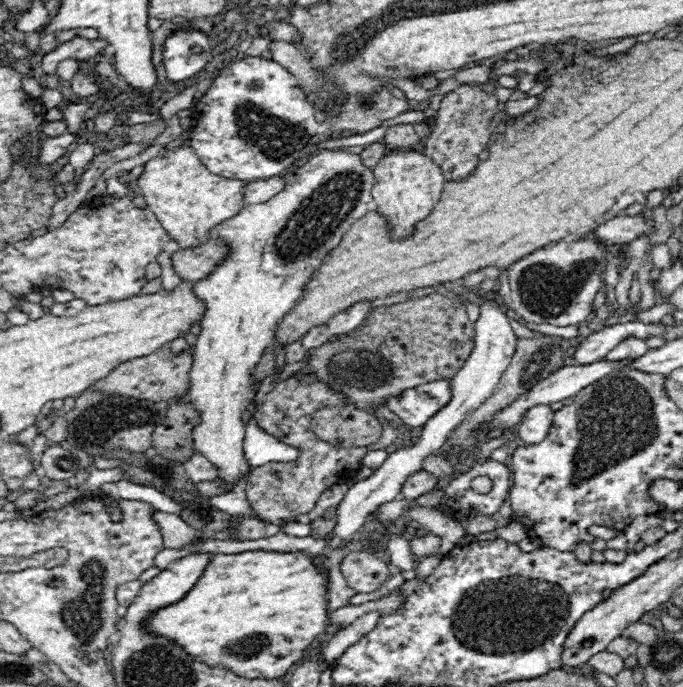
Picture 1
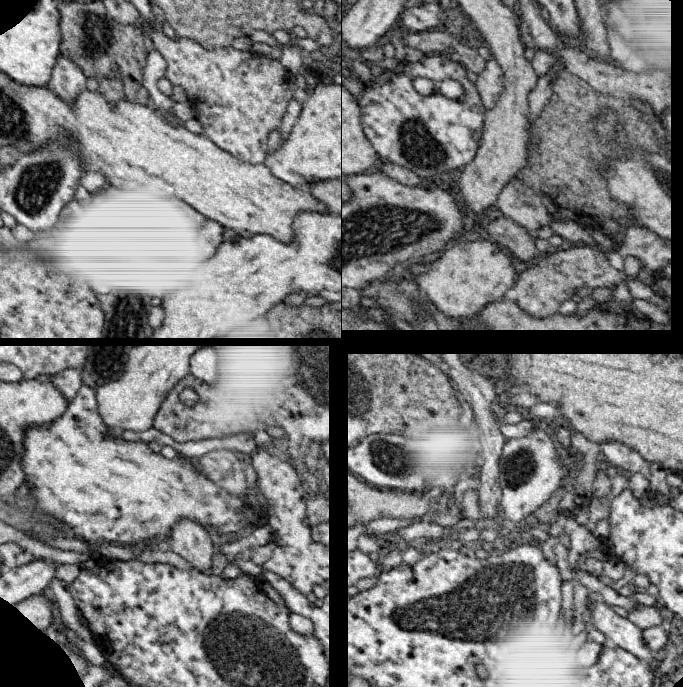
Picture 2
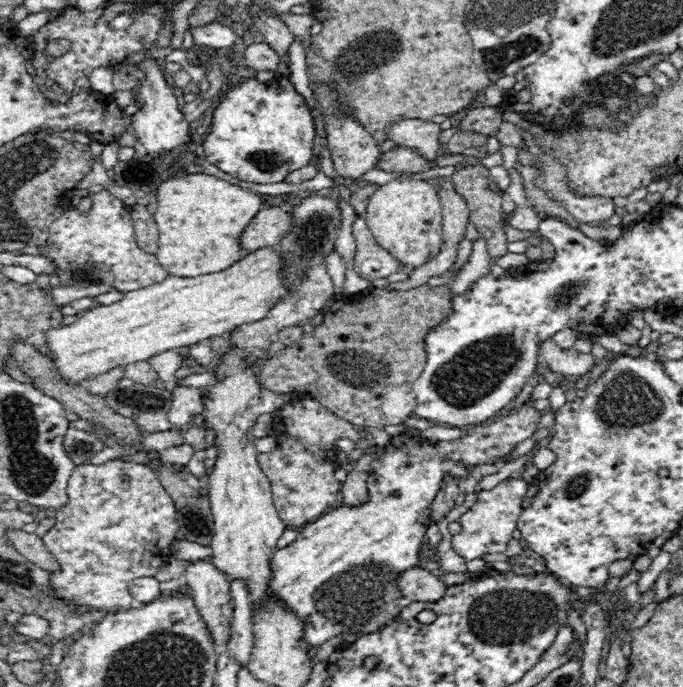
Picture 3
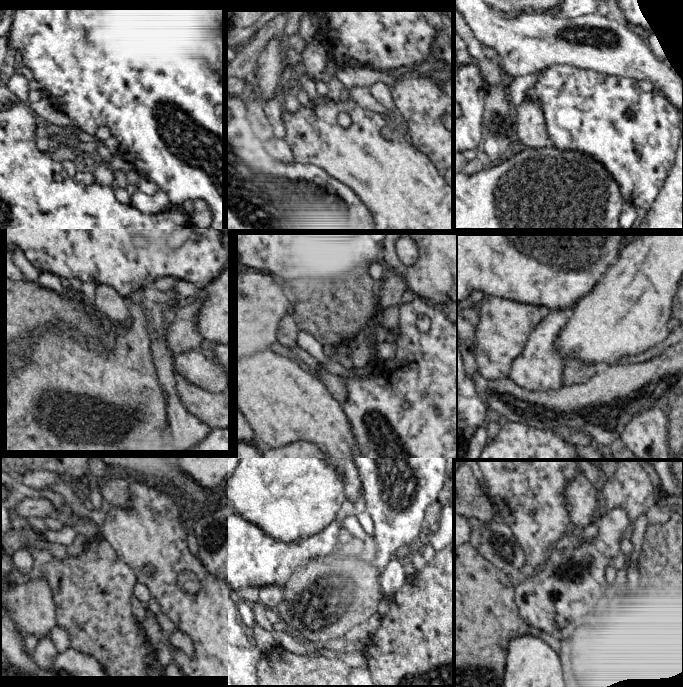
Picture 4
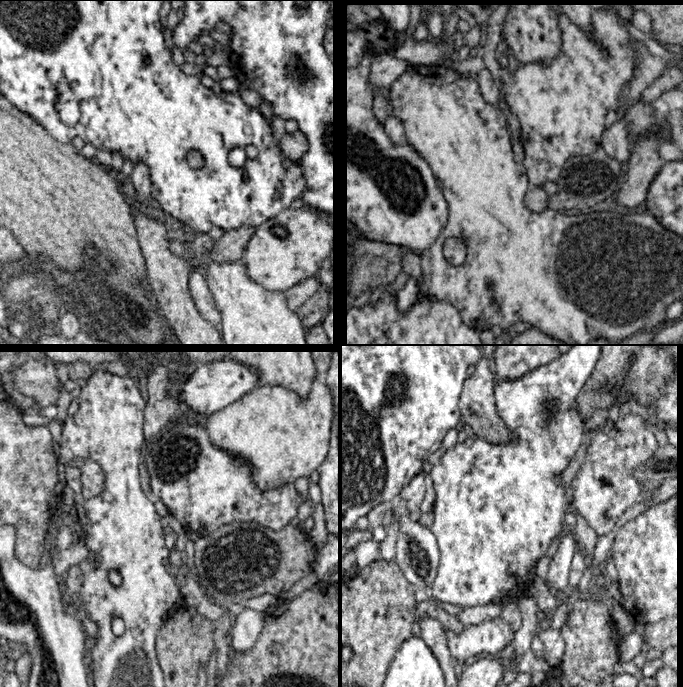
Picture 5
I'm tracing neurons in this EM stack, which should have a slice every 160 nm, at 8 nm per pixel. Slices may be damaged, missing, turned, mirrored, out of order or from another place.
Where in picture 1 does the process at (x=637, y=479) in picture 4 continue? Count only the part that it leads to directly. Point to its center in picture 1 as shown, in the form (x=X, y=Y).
(x=70, y=613)

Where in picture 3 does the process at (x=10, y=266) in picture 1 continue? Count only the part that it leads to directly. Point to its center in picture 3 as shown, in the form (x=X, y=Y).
(x=99, y=246)

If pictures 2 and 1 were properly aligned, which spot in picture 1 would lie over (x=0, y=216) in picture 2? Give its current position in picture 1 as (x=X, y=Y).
(x=16, y=501)

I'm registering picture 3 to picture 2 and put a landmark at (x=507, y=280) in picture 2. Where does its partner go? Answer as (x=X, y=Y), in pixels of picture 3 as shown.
(x=431, y=182)

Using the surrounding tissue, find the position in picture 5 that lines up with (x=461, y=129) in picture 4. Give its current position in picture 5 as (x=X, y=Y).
(x=559, y=174)

